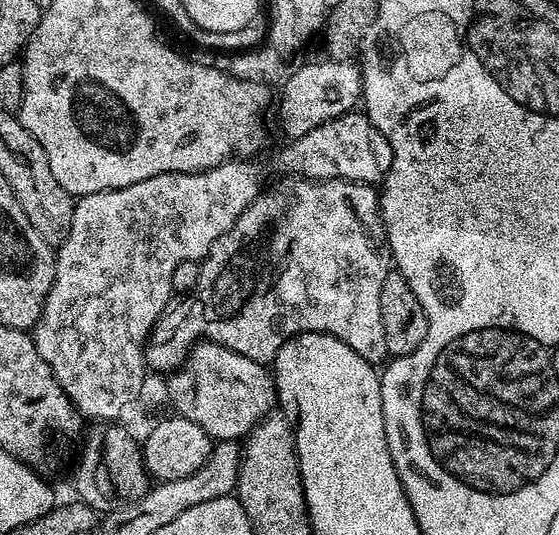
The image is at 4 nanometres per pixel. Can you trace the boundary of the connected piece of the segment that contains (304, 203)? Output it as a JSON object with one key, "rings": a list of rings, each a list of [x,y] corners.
{"rings":[[[285,175],[282,178],[281,185],[275,186],[274,189],[266,188],[249,204],[243,211],[243,215],[235,219],[235,227],[231,227],[231,231],[219,235],[211,251],[200,262],[201,274],[193,285],[193,293],[187,294],[182,301],[174,300],[162,313],[149,335],[149,344],[145,346],[145,364],[150,370],[158,369],[162,375],[172,373],[184,363],[185,357],[198,341],[213,341],[216,345],[227,347],[247,359],[268,366],[275,359],[275,355],[279,355],[279,347],[283,347],[283,343],[287,343],[298,333],[331,335],[347,343],[351,351],[367,359],[374,367],[380,366],[389,357],[386,336],[383,333],[383,315],[380,314],[379,295],[382,294],[383,281],[391,270],[391,254],[389,240],[385,237],[385,225],[381,221],[381,199],[378,190],[372,185],[364,185],[362,181],[310,181],[308,177],[296,175]]]}

